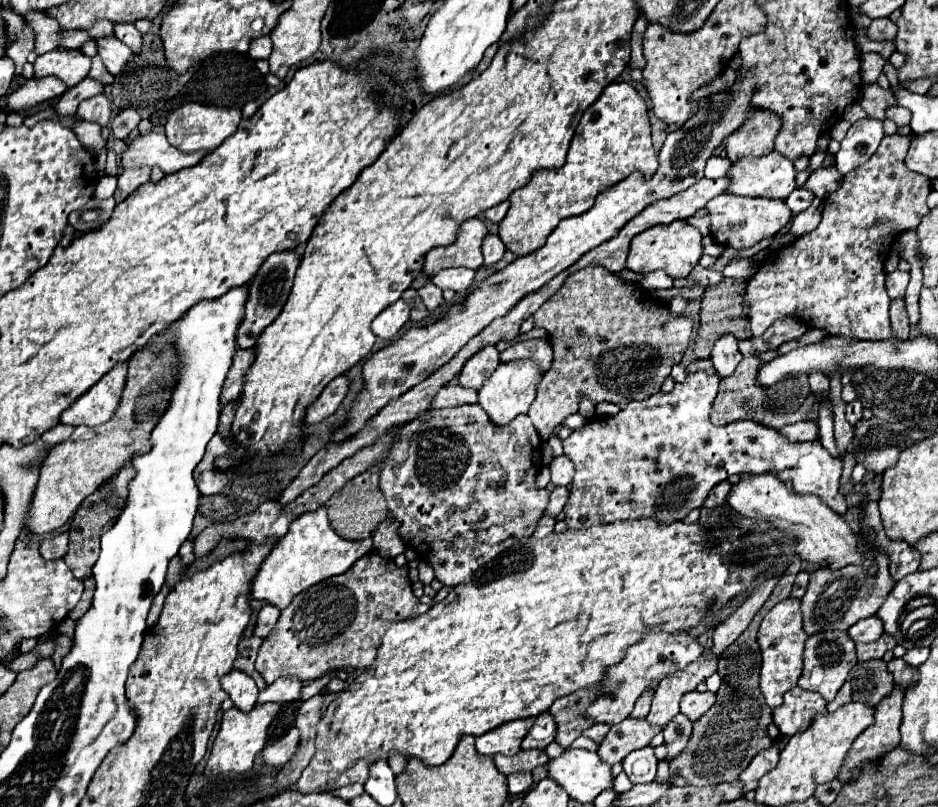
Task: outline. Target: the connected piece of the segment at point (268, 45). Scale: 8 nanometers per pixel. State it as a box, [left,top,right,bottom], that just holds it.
[248,35,272,59]

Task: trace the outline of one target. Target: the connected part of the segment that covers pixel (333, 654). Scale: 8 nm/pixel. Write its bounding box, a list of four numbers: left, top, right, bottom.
[256,555,428,683]

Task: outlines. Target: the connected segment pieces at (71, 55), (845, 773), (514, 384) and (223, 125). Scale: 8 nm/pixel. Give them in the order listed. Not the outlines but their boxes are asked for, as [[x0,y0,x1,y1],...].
[[34,49,92,87],[840,685,904,783],[478,361,542,427],[166,103,242,153]]

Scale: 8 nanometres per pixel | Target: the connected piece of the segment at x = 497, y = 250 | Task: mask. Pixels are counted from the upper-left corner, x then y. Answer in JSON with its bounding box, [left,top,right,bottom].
[482,233,506,265]

